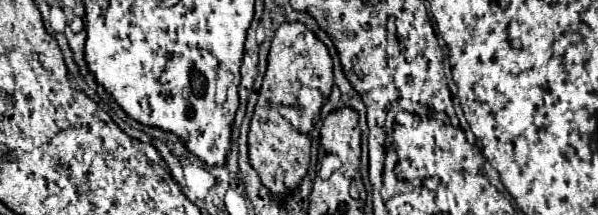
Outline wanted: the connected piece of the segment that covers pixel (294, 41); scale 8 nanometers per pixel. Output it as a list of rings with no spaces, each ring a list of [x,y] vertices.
[[[286,22],[276,30],[268,54],[268,70],[250,122],[248,158],[252,168],[256,168],[260,182],[278,198],[286,198],[290,190],[298,188],[310,166],[310,138],[296,132],[292,124],[280,116],[278,106],[294,106],[302,86],[316,86],[320,94],[328,98],[332,78],[332,58],[326,46],[302,22]]]

